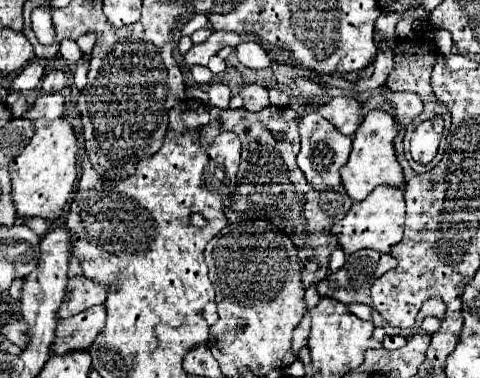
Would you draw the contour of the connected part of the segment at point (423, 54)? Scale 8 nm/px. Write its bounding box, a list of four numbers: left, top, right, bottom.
[386,20,448,118]

